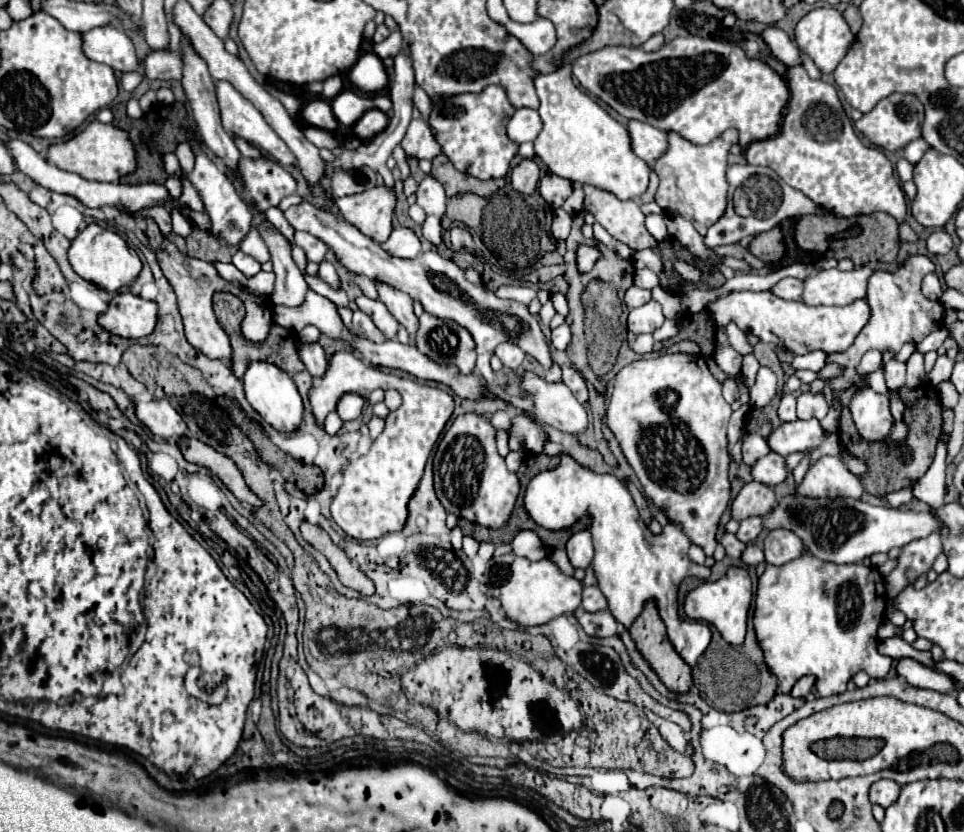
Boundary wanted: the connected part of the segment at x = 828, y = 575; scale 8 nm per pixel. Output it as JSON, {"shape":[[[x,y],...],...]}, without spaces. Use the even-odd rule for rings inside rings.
{"shape":[[[804,551],[800,557],[792,559],[782,567],[766,565],[764,575],[758,579],[754,629],[758,643],[764,651],[768,669],[778,677],[780,691],[790,693],[800,677],[814,675],[818,681],[814,685],[812,695],[820,699],[844,693],[846,683],[858,671],[866,671],[874,679],[882,679],[888,675],[892,659],[876,651],[878,645],[876,631],[884,621],[884,611],[886,611],[886,587],[882,575],[876,569],[866,567],[864,563],[856,563],[856,567],[842,567],[822,561],[814,557],[810,551]]]}

